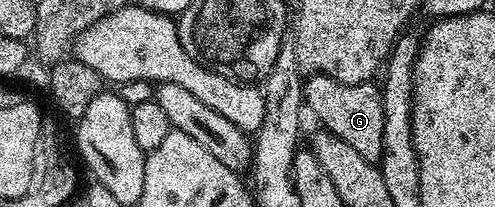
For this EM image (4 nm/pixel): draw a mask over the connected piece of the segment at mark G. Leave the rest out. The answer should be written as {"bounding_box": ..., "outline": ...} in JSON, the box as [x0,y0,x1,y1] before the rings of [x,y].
{"bounding_box":[304,74,383,163],"outline":[[[314,74],[304,79],[304,105],[322,122],[324,129],[343,144],[351,144],[363,160],[376,163],[383,148],[383,100],[381,90],[373,84],[348,86],[326,74]]]}

